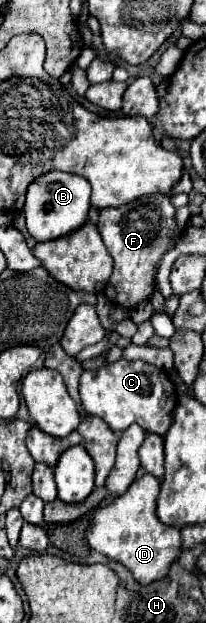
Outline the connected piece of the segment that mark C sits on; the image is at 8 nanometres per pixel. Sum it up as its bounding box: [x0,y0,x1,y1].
[79,359,177,435]

